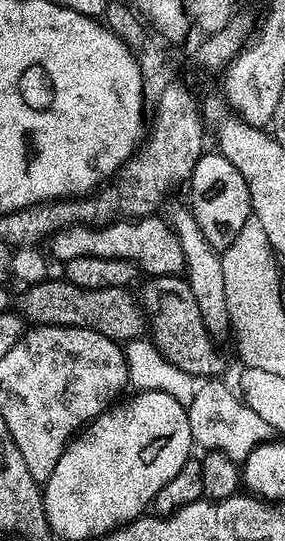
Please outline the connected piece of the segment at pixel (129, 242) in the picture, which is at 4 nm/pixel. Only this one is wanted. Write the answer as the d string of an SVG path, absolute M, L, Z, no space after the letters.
M148 216L134 220L116 220L96 228L91 224L74 224L64 230L56 229L50 235L50 257L56 258L59 264L77 260L77 256L101 256L102 258L120 258L134 262L140 271L147 276L179 276L187 269L185 252L181 252L179 237L174 229L167 226L159 216Z

